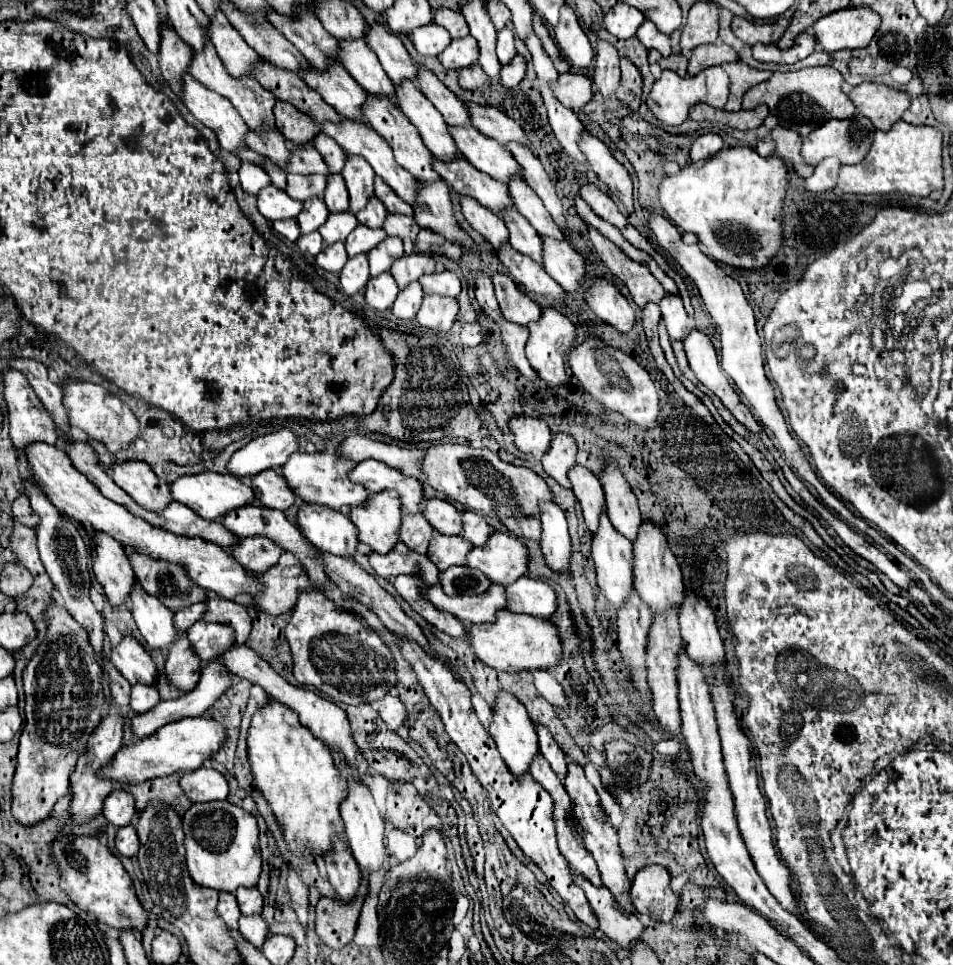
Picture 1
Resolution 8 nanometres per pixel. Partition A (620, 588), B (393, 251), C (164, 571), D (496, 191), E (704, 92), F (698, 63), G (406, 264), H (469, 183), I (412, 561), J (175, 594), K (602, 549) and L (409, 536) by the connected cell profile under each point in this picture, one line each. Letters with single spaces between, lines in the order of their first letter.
A K
B
C J
D H
E
F
G
I
L

